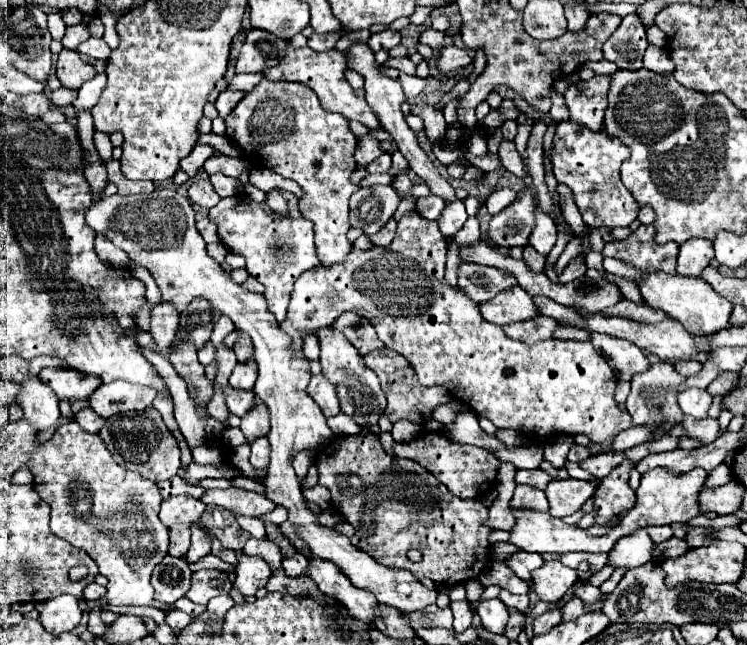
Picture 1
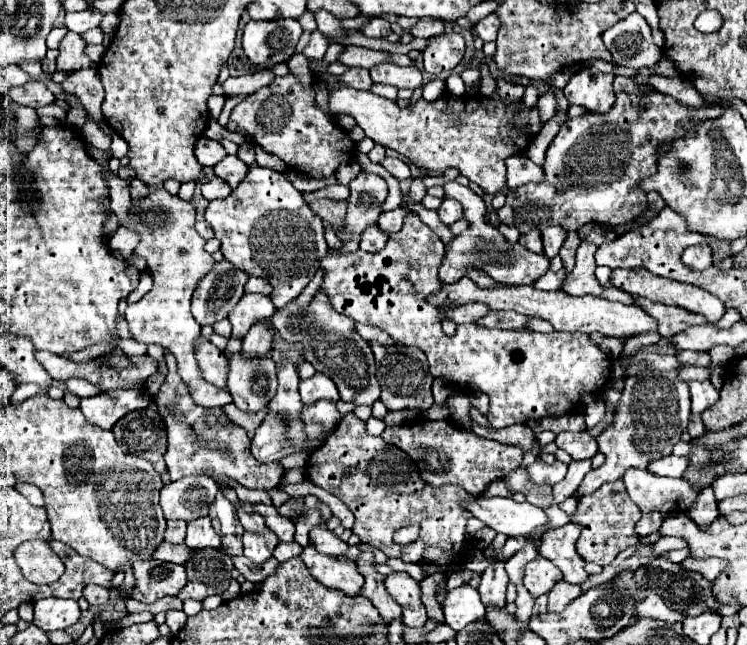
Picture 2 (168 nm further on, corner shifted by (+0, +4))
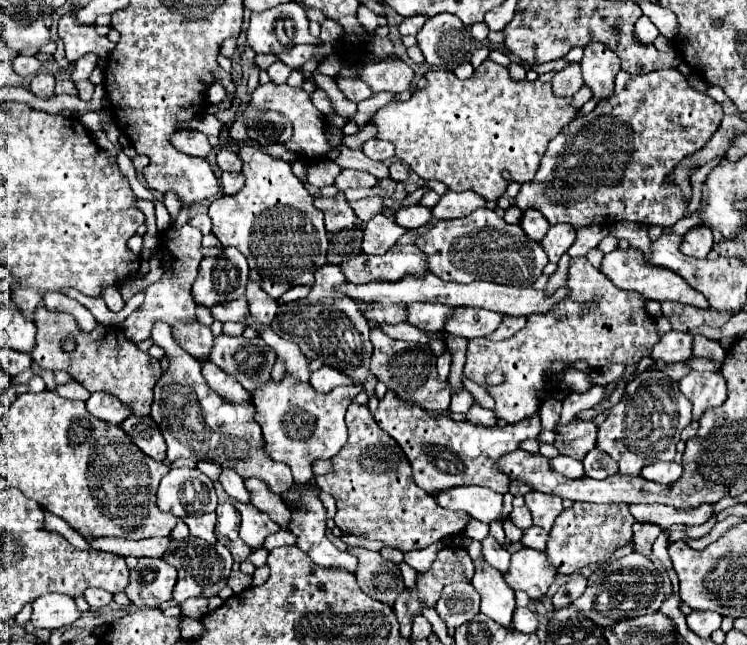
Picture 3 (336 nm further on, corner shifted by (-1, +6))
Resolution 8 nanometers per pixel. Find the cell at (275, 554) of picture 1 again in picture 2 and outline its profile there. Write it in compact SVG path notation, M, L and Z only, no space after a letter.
M238 511L238 517L240 517L240 523L246 531L264 531L266 525L264 525L264 519L258 515L258 513L244 513L244 511Z

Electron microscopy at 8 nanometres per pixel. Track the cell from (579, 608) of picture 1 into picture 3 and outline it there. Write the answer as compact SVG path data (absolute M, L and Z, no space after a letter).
M635 523L633 525L633 541L635 541L635 551L643 553L643 555L651 555L651 545L657 539L657 535L663 529L659 529L657 525L643 525L643 523Z

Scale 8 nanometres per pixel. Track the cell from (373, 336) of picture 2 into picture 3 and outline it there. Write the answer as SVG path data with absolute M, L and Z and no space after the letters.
M399 323L399 325L383 325L381 327L389 337L393 339L403 339L403 341L413 341L413 343L427 343L431 341L431 335L425 331L419 331L417 327L411 327L409 323Z

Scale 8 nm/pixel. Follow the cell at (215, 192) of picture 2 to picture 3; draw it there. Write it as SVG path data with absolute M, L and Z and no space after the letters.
M223 173L223 177L221 177L221 189L225 195L237 193L243 185L245 185L243 173Z

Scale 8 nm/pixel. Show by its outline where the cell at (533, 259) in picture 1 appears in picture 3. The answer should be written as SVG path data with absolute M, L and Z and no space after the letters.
M527 209L521 217L521 227L529 237L535 237L535 241L541 241L551 225L547 223L547 219L539 211Z

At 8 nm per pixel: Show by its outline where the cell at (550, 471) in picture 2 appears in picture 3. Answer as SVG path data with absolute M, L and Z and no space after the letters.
M555 457L555 459L551 459L551 467L555 471L559 471L561 475L569 477L569 479L581 479L581 477L585 477L583 463L573 459L573 457Z

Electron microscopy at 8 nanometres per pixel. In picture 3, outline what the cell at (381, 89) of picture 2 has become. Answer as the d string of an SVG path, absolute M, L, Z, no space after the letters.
M337 75L335 77L335 83L343 91L343 95L349 101L353 101L353 103L359 103L359 101L371 97L371 89L361 79L357 79L357 77L339 77Z

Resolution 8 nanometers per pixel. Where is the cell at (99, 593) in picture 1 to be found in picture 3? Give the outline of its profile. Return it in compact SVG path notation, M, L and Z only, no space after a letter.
M87 589L83 597L89 603L91 611L99 611L99 609L107 607L111 603L111 599L113 599L113 595L107 593L107 591L103 591L103 589Z

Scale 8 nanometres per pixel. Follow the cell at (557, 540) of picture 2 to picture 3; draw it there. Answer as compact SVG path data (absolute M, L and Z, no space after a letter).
M531 525L529 529L525 529L525 531L523 531L521 543L523 543L525 547L533 547L533 549L537 549L537 551L545 553L545 541L547 541L547 537L549 537L549 535L547 535L541 527Z

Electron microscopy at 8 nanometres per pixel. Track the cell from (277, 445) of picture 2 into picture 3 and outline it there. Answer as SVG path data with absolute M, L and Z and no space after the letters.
M285 373L281 381L269 379L267 385L249 393L251 403L255 405L255 421L263 429L269 457L291 467L295 484L305 484L313 477L313 461L335 457L347 443L345 409L359 391L363 391L363 385L335 387L329 393L317 393L311 383L295 381L295 377Z

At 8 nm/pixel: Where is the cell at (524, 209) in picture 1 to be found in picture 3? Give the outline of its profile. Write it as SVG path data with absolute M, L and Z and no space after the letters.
M663 69L663 71L651 71L651 73L645 73L645 75L627 75L625 71L619 71L617 77L615 77L615 93L607 99L607 101L599 101L599 105L595 107L595 111L591 111L589 115L579 115L577 119L573 119L567 127L563 127L563 131L549 143L547 147L547 153L541 161L541 167L535 175L533 181L529 183L523 183L521 185L521 191L515 199L515 205L521 209L521 211L527 211L529 207L533 209L539 209L547 221L551 225L555 223L569 223L573 225L575 229L579 227L585 227L585 225L591 225L591 223L597 223L597 225L605 225L605 227L611 227L619 221L633 221L633 223L641 223L641 225L659 225L659 227L667 227L667 225L673 225L675 221L683 219L687 215L687 203L689 203L689 197L685 197L685 193L677 187L677 185L669 185L673 179L673 171L677 169L679 161L683 161L683 157L689 157L691 153L699 151L705 147L705 143L709 141L709 137L715 135L715 131L719 129L721 125L721 119L723 119L723 109L717 101L713 101L709 95L701 93L701 91L695 91L689 83L687 83L687 77L677 71L677 69Z

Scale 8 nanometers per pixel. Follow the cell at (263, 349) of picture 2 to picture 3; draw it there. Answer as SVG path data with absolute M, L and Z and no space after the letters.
M253 279L247 283L245 297L247 297L249 311L255 317L255 321L259 321L261 325L271 325L271 319L275 317L279 303L267 293L263 293L263 289L259 289L259 281L261 279Z

